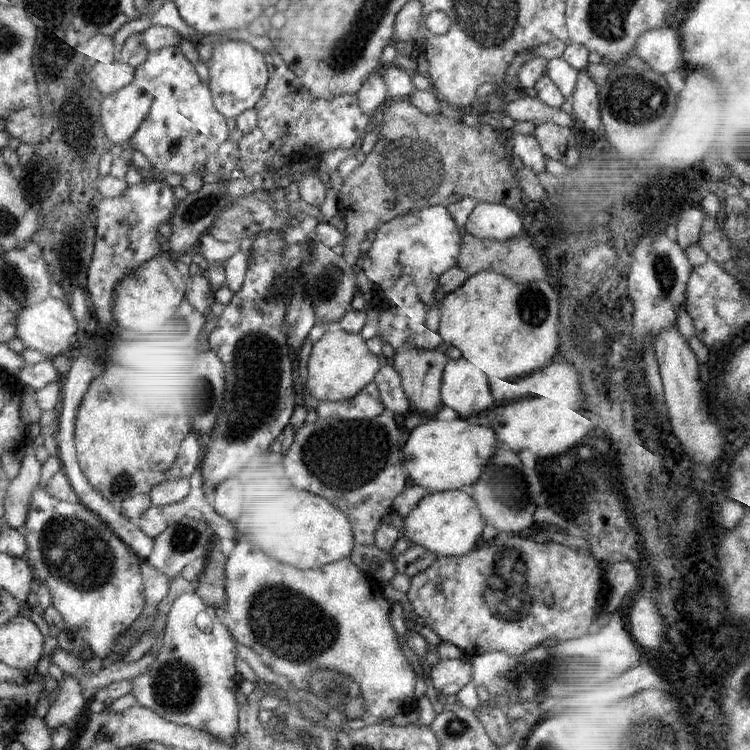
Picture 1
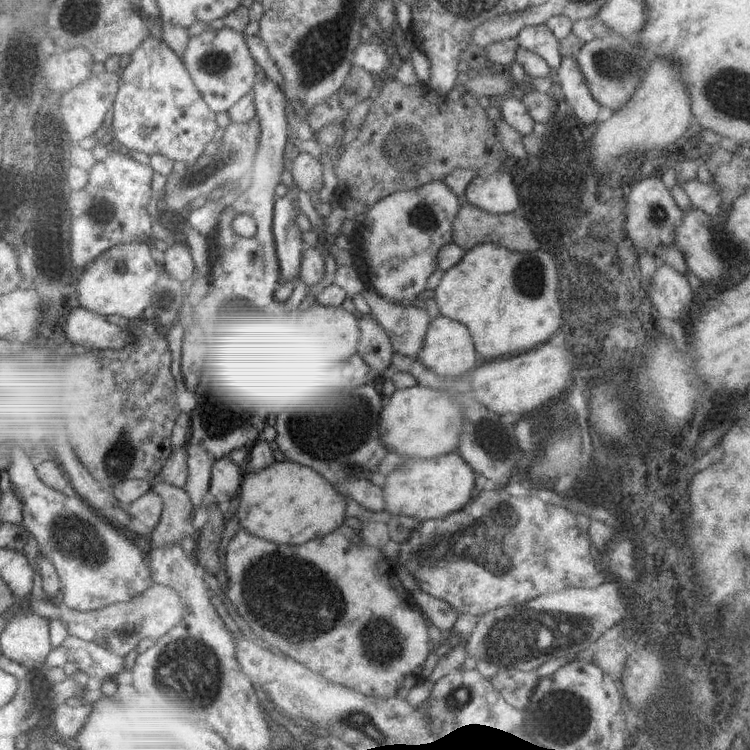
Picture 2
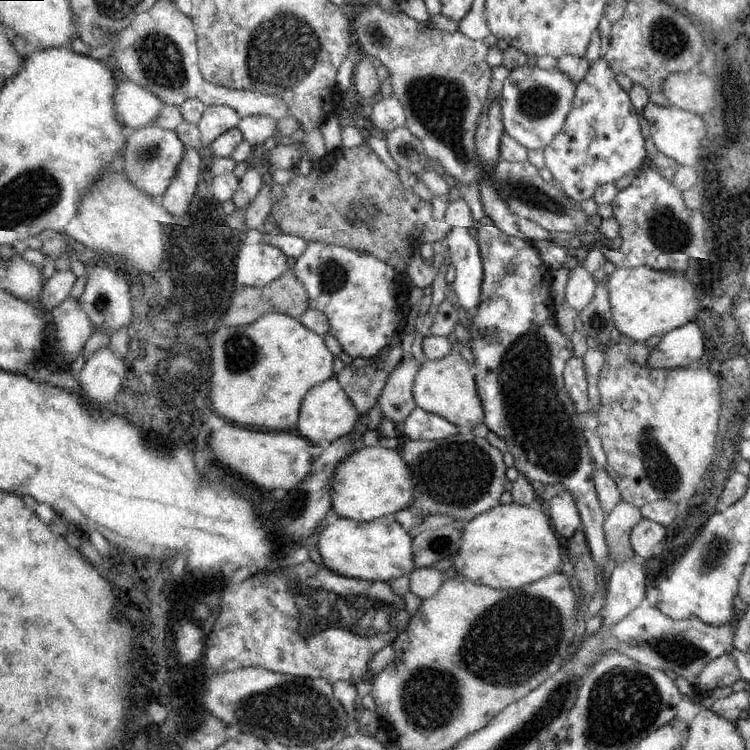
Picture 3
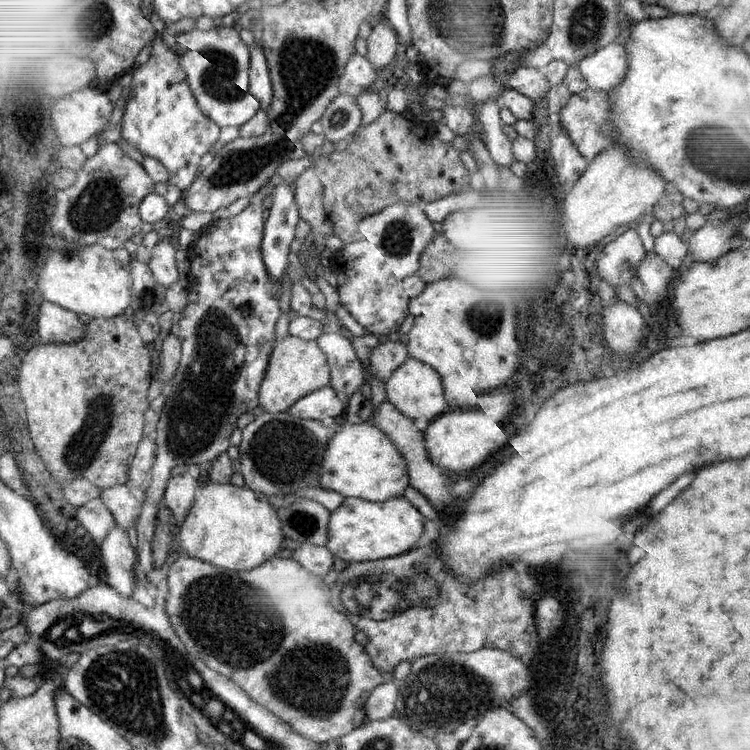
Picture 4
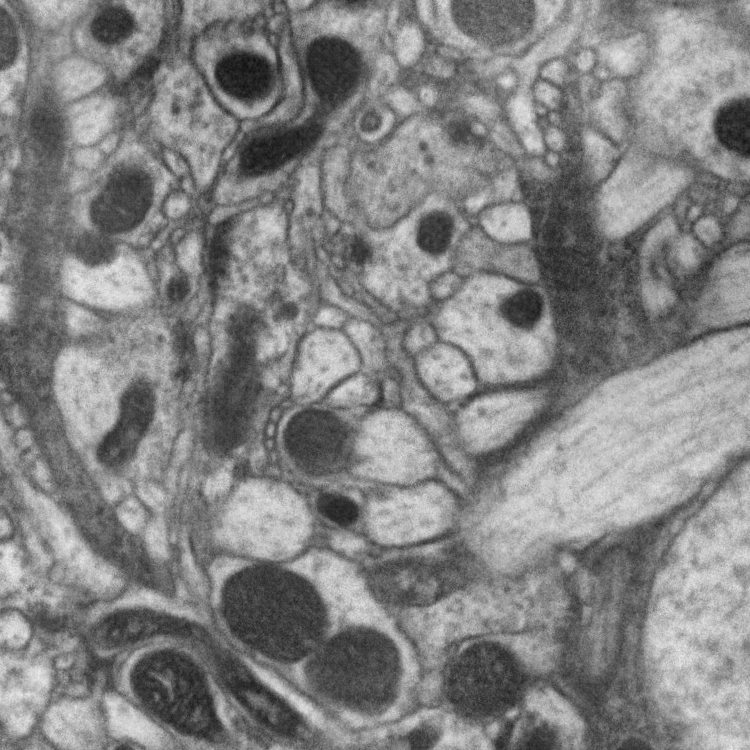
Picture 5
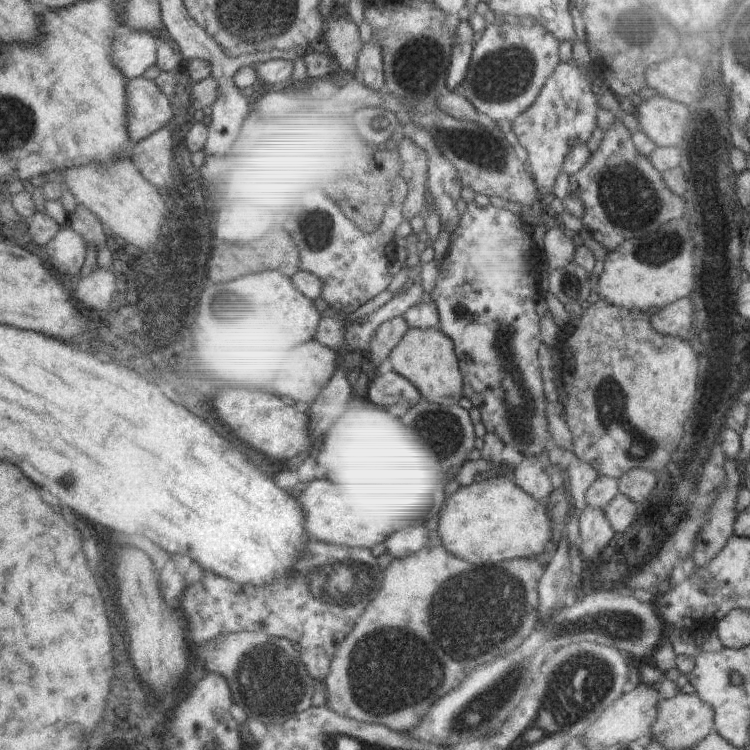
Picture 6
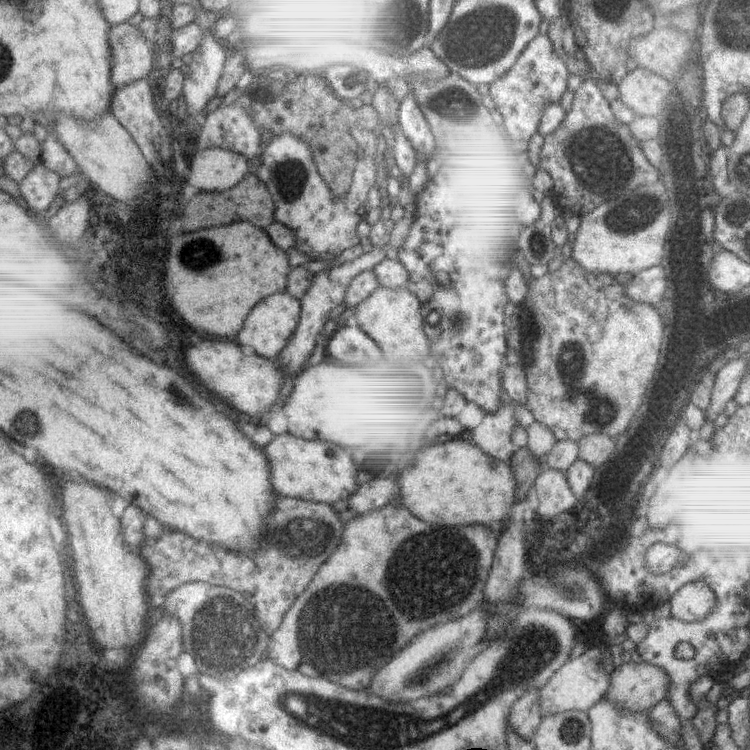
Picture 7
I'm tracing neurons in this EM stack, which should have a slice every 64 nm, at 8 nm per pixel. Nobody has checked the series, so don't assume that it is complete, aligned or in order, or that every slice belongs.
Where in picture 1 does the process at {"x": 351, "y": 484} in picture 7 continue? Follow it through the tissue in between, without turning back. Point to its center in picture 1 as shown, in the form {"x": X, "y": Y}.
{"x": 446, "y": 522}

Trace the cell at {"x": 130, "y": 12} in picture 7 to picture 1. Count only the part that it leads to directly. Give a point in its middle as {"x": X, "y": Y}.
{"x": 660, "y": 50}

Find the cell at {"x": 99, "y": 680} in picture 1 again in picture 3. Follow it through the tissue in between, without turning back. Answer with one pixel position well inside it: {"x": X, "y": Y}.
{"x": 723, "y": 673}

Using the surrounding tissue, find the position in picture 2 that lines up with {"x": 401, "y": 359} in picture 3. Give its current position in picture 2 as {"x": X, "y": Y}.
{"x": 365, "y": 303}

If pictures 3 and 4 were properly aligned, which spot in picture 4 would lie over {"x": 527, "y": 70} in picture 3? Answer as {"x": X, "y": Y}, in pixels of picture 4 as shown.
{"x": 222, "y": 36}

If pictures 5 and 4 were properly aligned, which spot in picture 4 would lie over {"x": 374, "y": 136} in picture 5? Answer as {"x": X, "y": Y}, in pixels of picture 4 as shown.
{"x": 341, "y": 136}

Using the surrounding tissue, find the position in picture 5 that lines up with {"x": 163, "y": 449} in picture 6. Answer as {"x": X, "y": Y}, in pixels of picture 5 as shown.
{"x": 586, "y": 449}

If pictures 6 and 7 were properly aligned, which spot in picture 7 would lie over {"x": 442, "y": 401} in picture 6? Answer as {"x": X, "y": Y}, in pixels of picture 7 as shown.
{"x": 405, "y": 361}

